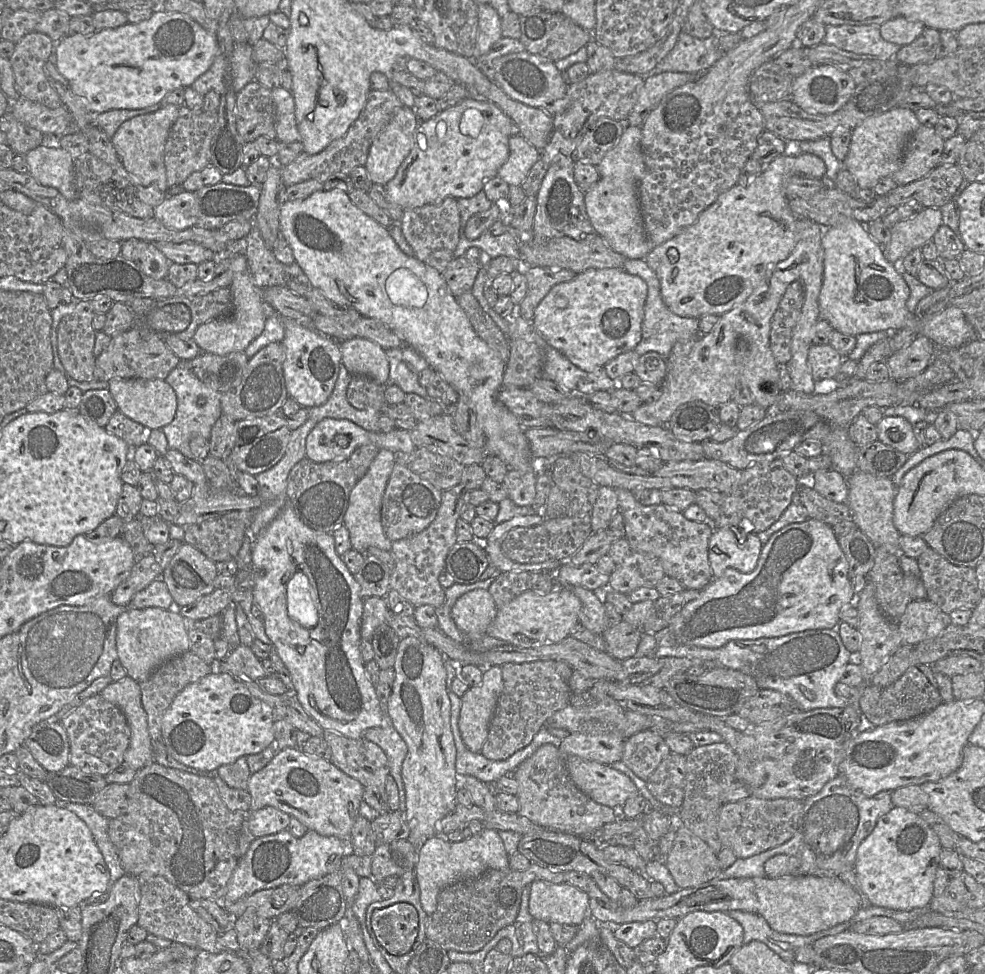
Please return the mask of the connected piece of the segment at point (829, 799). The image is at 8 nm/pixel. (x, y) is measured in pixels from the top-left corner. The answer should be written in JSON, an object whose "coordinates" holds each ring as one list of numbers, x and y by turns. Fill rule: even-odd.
{"coordinates":[[838,775,816,795,804,800,804,809,799,826,788,841,760,854,737,858,719,878,765,877,765,862,777,855,797,857,801,863,824,870,849,870,854,867,857,850,861,842,873,831,879,818,894,806,890,791,882,791,867,797,850,786,846,777]]}

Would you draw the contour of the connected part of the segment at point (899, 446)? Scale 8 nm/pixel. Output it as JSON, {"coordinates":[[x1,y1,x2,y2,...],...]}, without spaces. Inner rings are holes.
{"coordinates":[[885,416,877,424,878,440,906,455,921,448,915,437,913,425,902,416]]}

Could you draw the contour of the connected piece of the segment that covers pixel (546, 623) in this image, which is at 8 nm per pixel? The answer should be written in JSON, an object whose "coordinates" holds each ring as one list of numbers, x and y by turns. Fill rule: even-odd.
{"coordinates":[[556,583,556,588,548,594,532,589,522,593,497,610,486,634,521,648,536,648,564,640,579,625,581,611,579,598,565,587]]}

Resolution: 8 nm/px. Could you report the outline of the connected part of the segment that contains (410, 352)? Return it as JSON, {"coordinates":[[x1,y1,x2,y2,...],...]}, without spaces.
{"coordinates":[[408,345,386,350,389,360,389,385,399,386,403,392,429,398,426,387,419,383,419,373,429,366,424,356]]}

